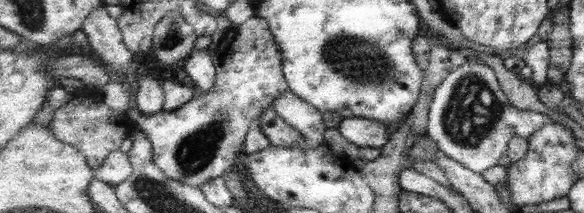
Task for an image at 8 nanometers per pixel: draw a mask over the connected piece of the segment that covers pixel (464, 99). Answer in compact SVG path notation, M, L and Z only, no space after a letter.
M464 60L461 65L457 65L452 73L448 75L448 78L436 88L428 117L427 136L438 145L438 148L446 156L479 174L488 171L494 165L498 165L500 157L508 154L510 141L514 137L530 139L540 128L543 128L544 124L553 124L555 122L545 113L524 111L514 107L502 90L492 67L482 64L482 61L475 60Z

